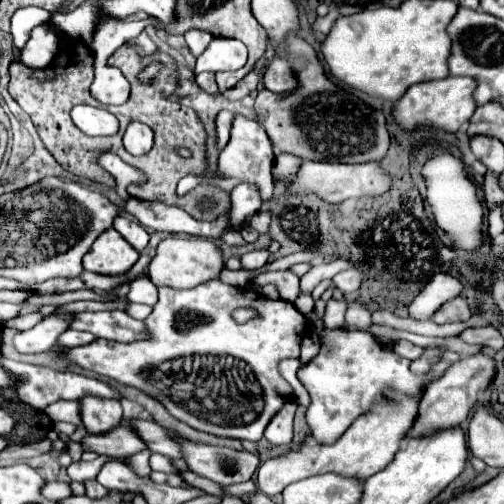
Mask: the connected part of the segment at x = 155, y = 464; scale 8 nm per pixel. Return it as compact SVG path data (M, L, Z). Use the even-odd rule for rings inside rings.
M152 453L150 455L150 467L152 471L164 471L164 473L180 473L174 465L172 465L172 459L160 455L160 453Z

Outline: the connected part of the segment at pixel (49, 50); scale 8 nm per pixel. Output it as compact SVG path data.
M40 25L32 31L30 41L22 49L22 63L34 69L44 69L52 63L58 51L58 35L50 25Z

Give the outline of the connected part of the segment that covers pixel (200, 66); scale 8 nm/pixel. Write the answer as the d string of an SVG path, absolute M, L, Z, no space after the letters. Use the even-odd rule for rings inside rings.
M214 39L208 49L198 57L194 73L202 71L234 71L246 63L248 49L242 41L236 39Z

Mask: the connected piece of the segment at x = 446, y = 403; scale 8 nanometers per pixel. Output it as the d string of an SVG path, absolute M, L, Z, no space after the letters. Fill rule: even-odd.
M486 353L470 355L470 357L464 357L458 363L450 365L450 369L446 369L446 373L440 379L432 381L428 385L426 395L420 403L418 419L412 427L412 433L406 437L406 441L410 437L418 437L422 433L434 433L434 429L446 429L446 427L456 427L456 425L464 423L468 419L468 413L476 407L478 395L492 385L494 377L496 377L496 361Z

